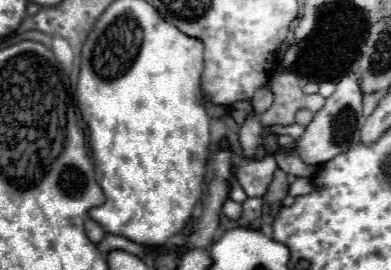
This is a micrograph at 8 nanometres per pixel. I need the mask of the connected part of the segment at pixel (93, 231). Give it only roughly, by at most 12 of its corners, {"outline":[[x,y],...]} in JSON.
{"outline":[[93,219],[85,221],[85,233],[93,243],[99,243],[105,235]]}

